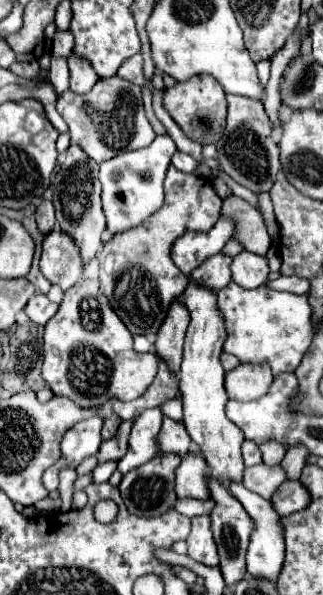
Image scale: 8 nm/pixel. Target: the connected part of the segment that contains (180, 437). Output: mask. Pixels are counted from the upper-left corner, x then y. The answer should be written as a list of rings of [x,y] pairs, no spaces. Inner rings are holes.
[[[169,416],[163,418],[163,426],[161,426],[157,440],[159,440],[159,452],[175,452],[183,456],[191,448],[191,438],[183,422],[171,420]]]

